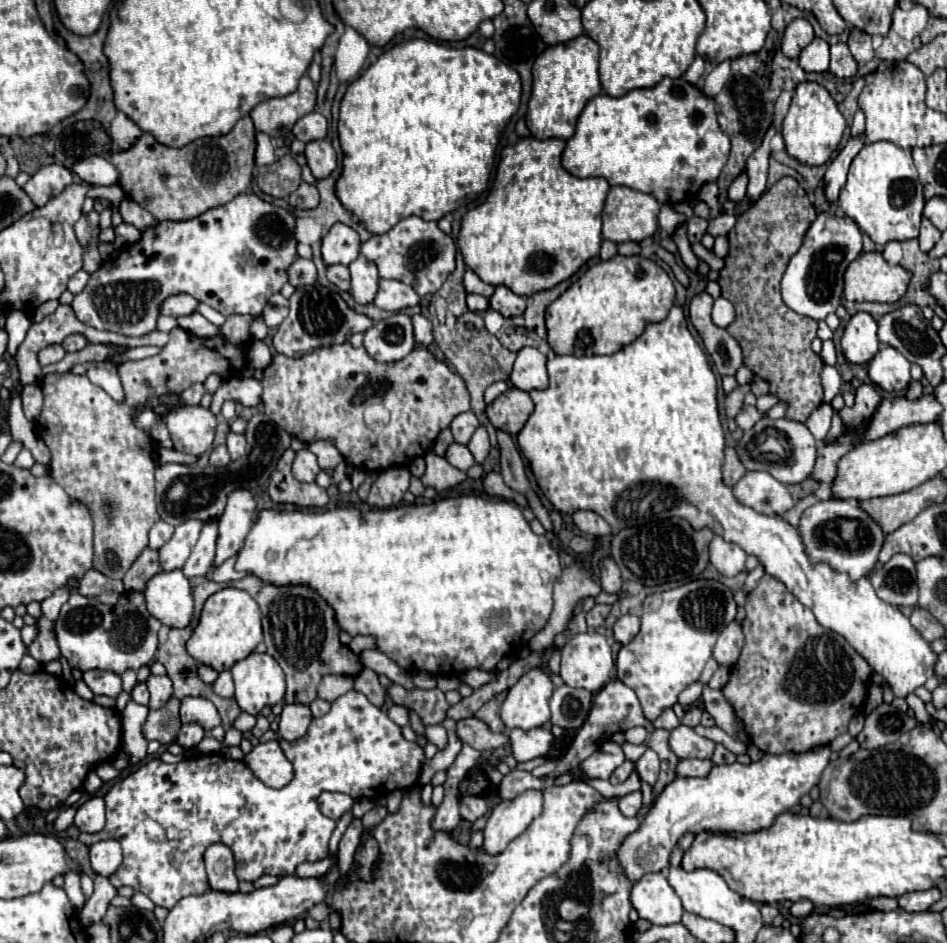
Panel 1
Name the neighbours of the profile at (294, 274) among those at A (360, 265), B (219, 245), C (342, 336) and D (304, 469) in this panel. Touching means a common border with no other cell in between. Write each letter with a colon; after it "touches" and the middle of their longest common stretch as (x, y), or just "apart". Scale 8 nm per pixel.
A: apart
B: touches (289, 266)
C: touches (306, 285)
D: apart

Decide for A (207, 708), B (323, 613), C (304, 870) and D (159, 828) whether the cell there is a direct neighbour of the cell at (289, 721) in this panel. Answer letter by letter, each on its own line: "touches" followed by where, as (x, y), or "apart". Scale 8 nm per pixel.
A: apart
B: touches (296, 702)
C: apart
D: touches (296, 738)

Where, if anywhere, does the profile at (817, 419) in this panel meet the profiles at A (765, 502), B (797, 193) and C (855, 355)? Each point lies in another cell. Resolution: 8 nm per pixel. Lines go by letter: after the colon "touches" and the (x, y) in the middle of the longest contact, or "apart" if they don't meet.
A: apart
B: touches (813, 411)
C: apart

